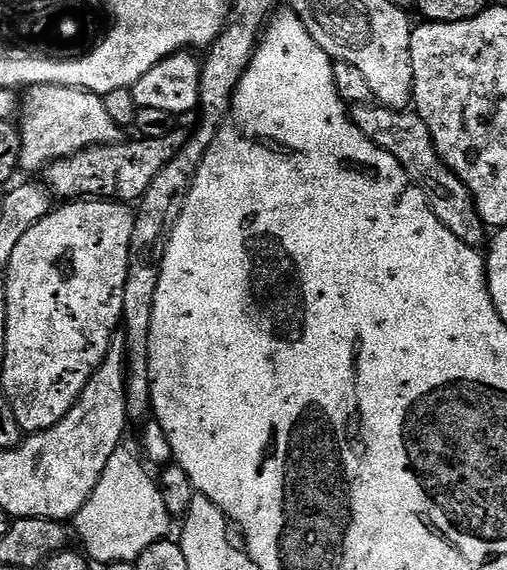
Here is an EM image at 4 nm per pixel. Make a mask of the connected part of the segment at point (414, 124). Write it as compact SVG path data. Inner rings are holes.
M381 104L353 107L352 117L360 132L364 132L364 136L368 136L380 148L396 156L396 160L400 160L406 175L421 186L432 212L436 212L440 224L444 224L444 228L448 228L452 236L475 248L481 247L482 241L487 241L488 226L478 214L474 197L470 195L466 185L442 162L432 140L432 132L428 132L428 124L424 124L422 117L409 109L389 110Z

